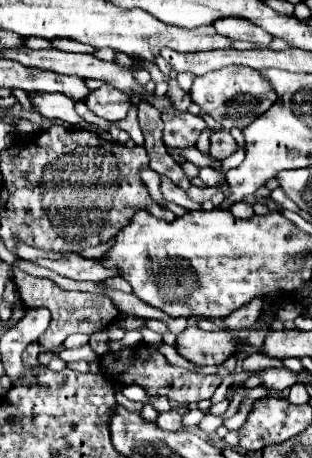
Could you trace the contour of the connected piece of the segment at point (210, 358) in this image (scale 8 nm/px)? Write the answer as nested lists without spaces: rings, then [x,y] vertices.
[[[197,326],[185,328],[177,338],[177,346],[179,346],[179,354],[197,366],[205,366],[205,364],[217,364],[219,366],[229,356],[235,356],[241,352],[241,340],[237,336],[233,336],[229,332],[205,332]]]

